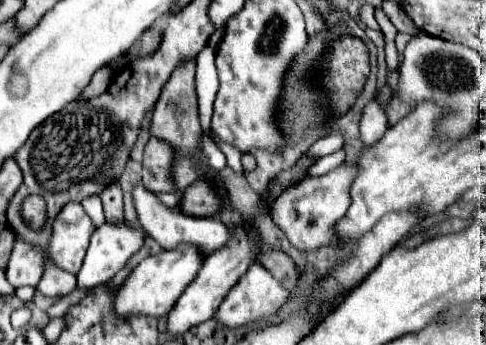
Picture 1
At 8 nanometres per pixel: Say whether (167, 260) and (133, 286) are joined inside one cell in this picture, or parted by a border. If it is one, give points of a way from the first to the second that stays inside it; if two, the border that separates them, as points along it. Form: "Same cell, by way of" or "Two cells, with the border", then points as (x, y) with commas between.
Same cell, by way of (144, 292)

